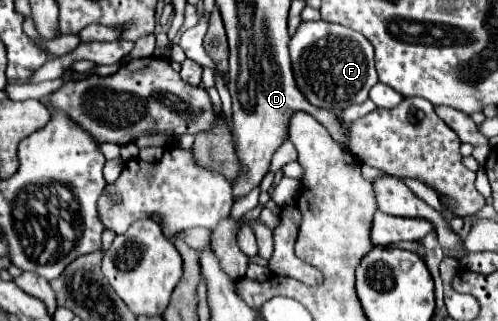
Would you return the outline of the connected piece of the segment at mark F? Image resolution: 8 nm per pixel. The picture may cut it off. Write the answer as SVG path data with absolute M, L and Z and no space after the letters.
M303 21L289 41L289 53L291 53L297 87L305 95L305 99L309 99L309 103L313 103L315 107L325 107L329 111L341 113L353 103L363 103L369 95L369 89L377 83L377 71L373 63L373 45L361 33L349 27L329 23L329 21Z

